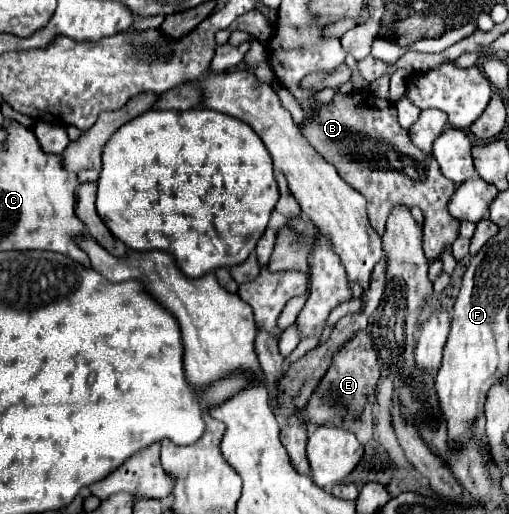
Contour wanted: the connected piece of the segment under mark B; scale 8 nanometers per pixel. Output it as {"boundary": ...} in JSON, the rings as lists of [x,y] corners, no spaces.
{"boundary":[[[358,93],[336,95],[332,103],[320,105],[310,115],[302,127],[302,135],[336,167],[338,175],[352,189],[366,197],[368,219],[376,233],[384,233],[386,217],[396,203],[412,203],[424,211],[424,253],[428,261],[438,259],[460,235],[460,221],[448,213],[448,201],[456,189],[454,183],[440,173],[432,155],[422,153],[410,143],[408,131],[398,125],[396,109],[390,101],[378,99],[378,109],[374,109]]]}

